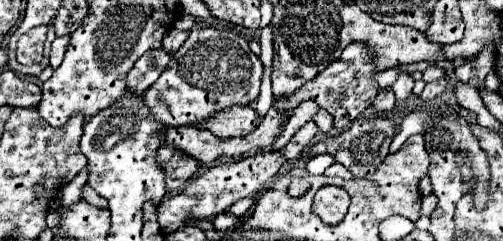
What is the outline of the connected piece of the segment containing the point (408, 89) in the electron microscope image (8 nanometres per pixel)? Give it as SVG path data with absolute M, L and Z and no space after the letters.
M400 74L398 76L398 80L394 82L394 86L392 86L392 90L394 90L394 94L396 94L396 100L408 100L410 96L412 96L412 86L414 86L414 80L412 80L412 76L408 76L408 74Z

